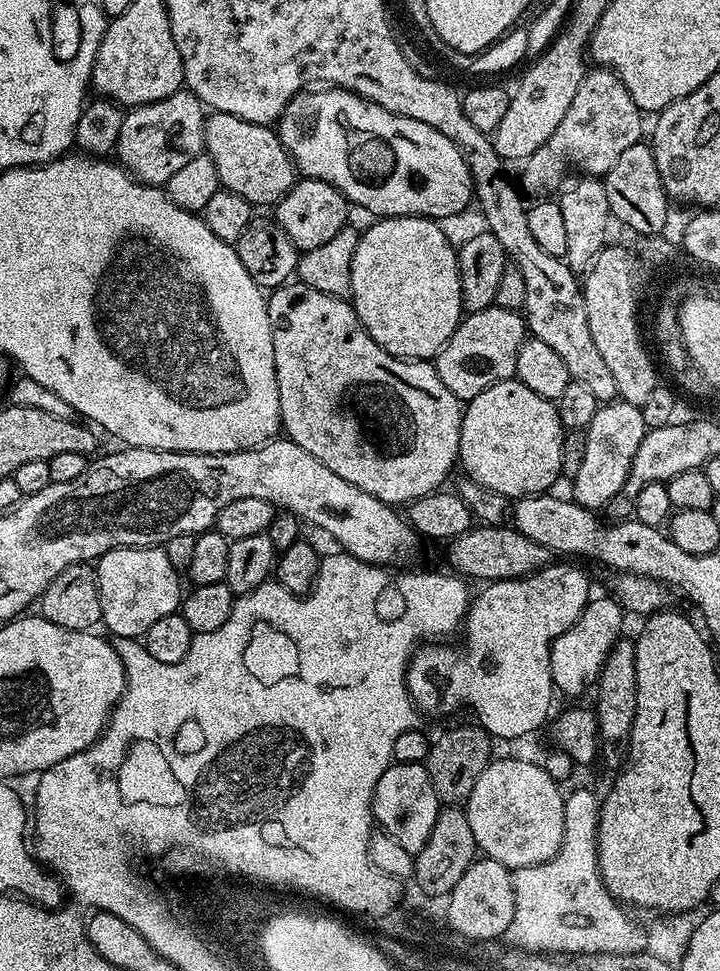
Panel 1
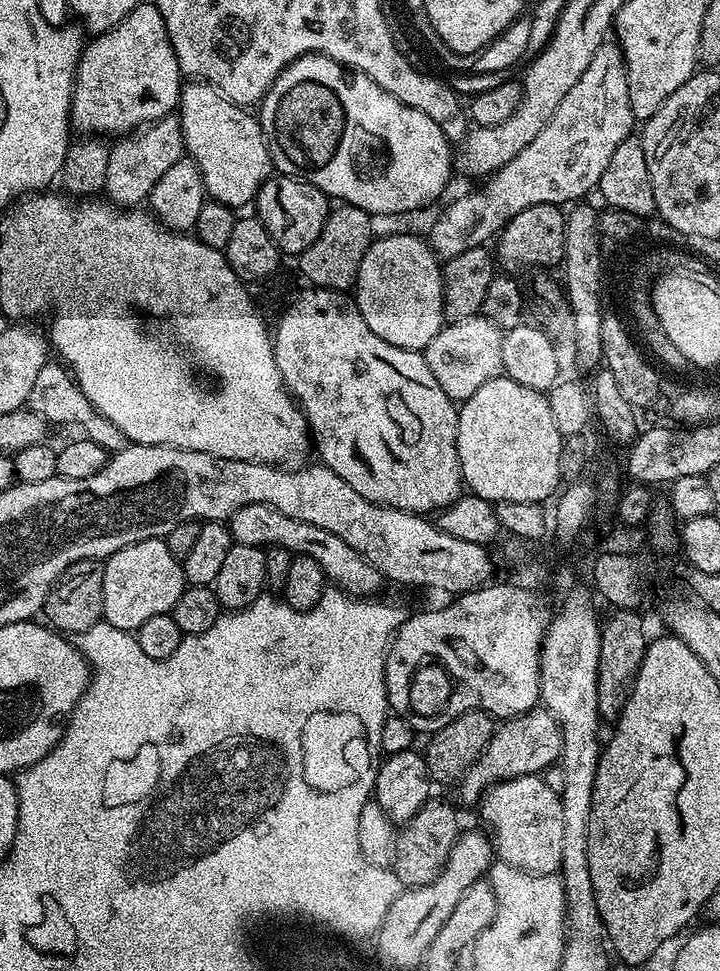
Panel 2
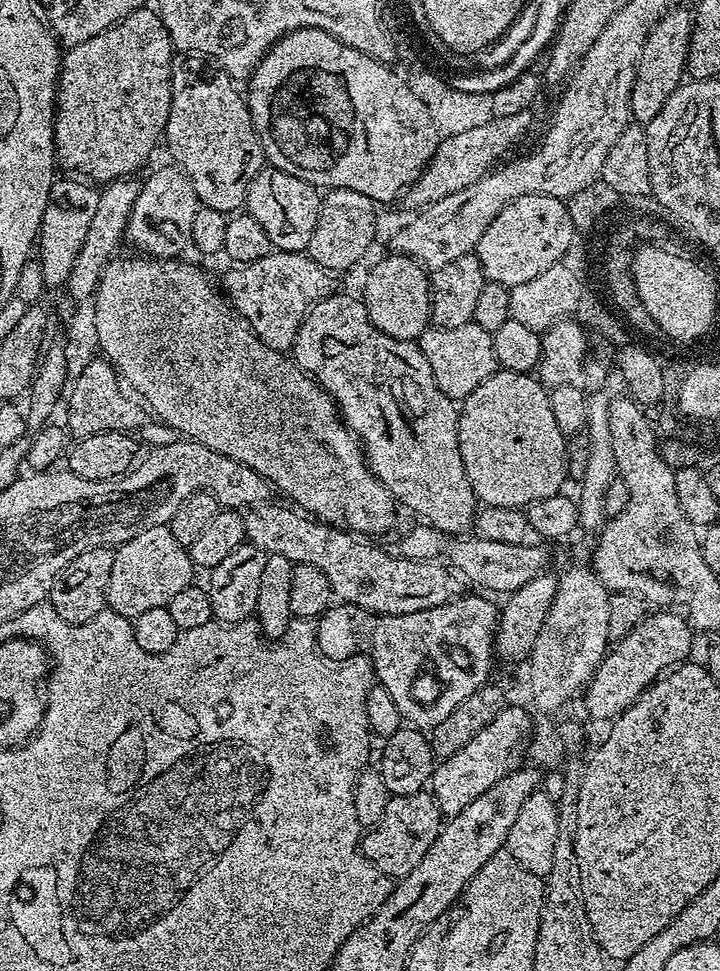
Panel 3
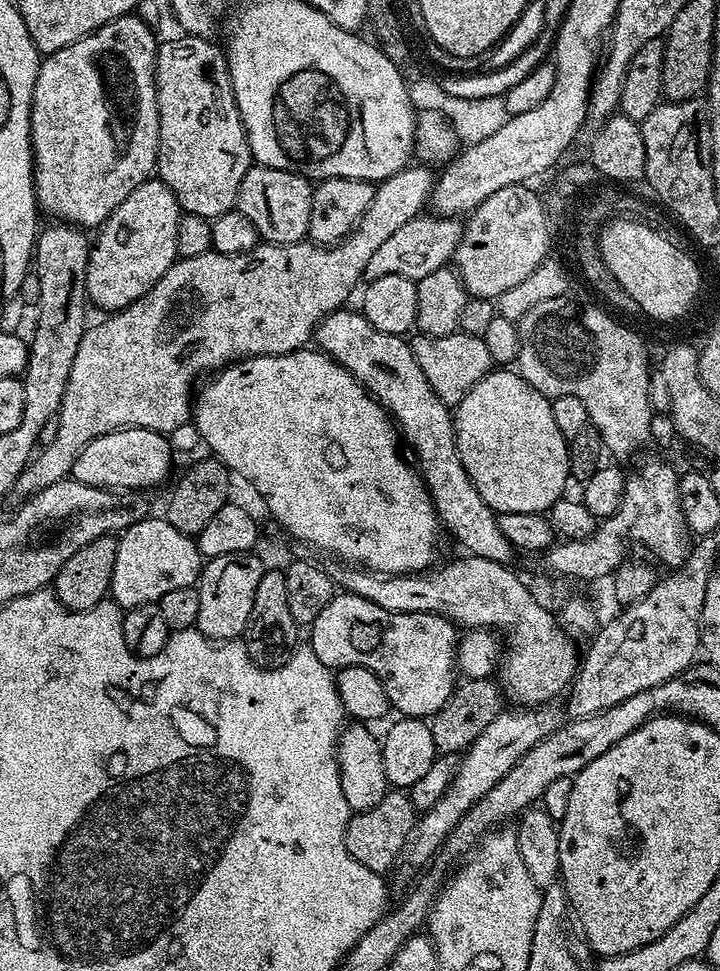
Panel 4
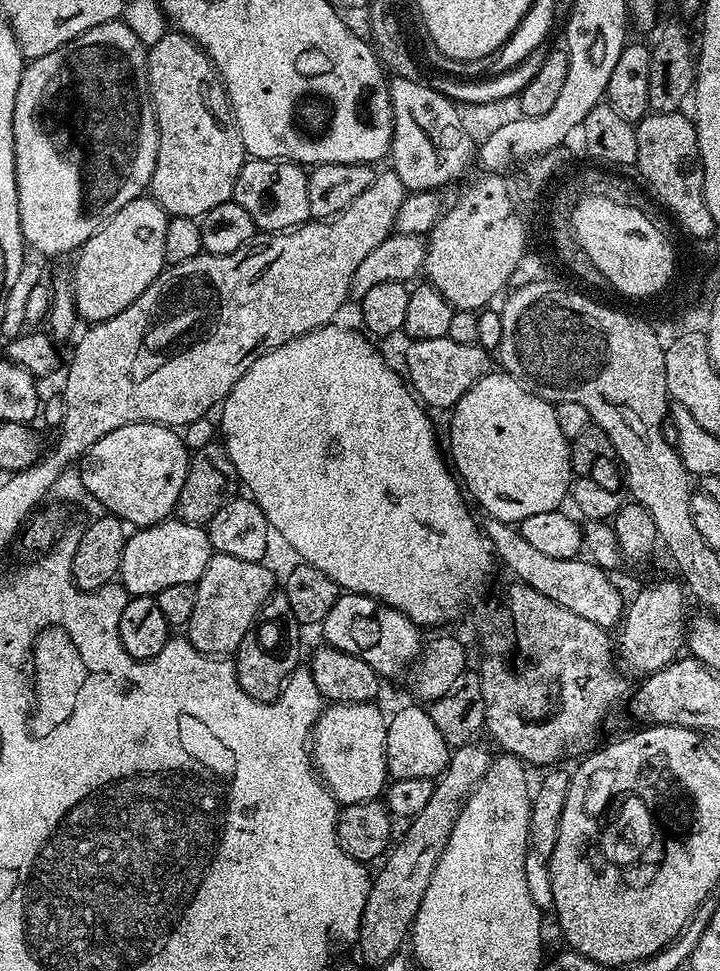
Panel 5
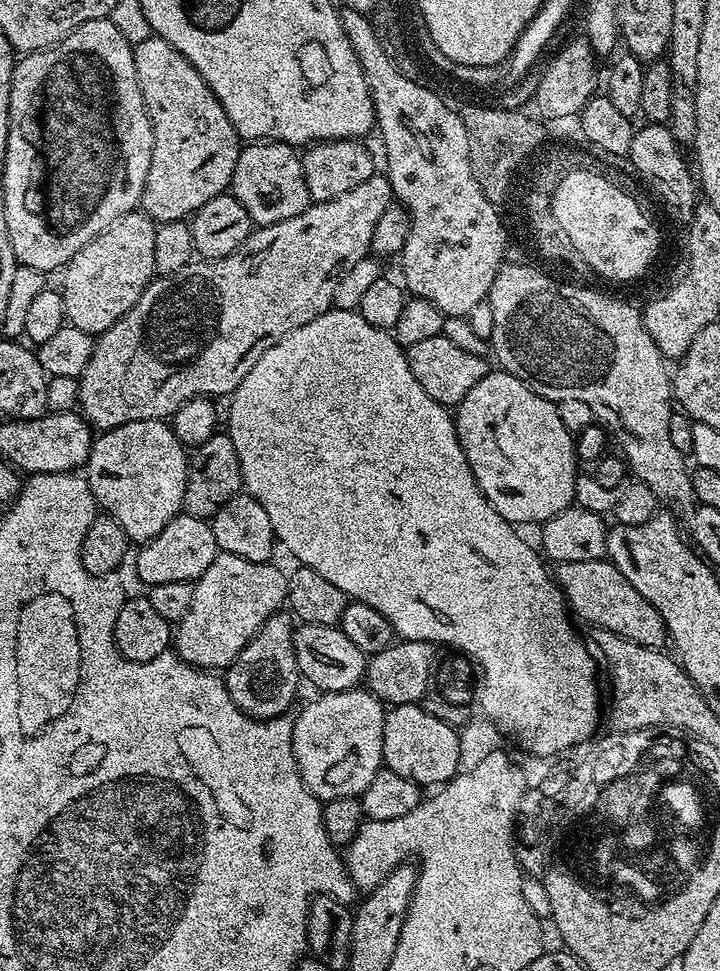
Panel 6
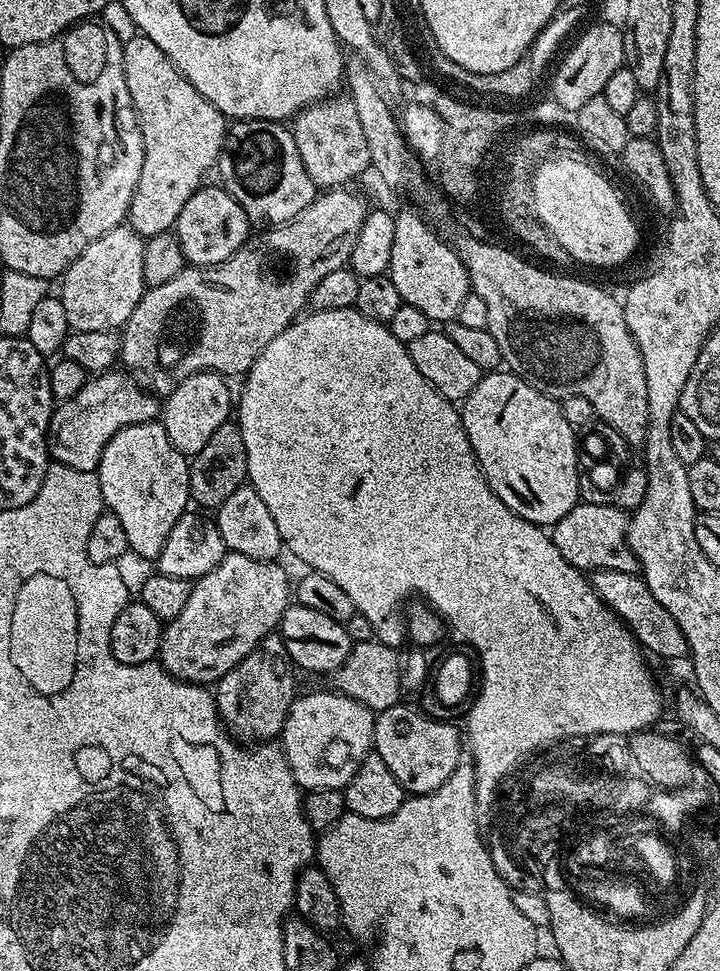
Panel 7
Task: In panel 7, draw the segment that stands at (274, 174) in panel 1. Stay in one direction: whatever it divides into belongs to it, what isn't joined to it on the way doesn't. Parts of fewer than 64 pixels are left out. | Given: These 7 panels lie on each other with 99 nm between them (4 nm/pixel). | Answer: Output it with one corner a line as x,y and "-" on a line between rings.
137,34
134,38
123,41
122,62
126,74
126,86
130,90
132,105
140,123
144,157
142,158
142,174
138,174
138,186
132,195
126,217
127,227
135,230
142,237
162,234
175,229
178,214
182,214
182,206
186,206
190,194
194,194
205,183
204,175
217,167
220,152
224,149
226,135
226,117
217,110
194,86
190,86
187,78
175,68
158,50
150,38

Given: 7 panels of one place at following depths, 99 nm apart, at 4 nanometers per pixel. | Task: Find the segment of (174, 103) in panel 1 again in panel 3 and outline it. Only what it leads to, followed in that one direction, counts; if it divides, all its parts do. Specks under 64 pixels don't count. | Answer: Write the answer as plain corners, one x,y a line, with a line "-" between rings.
132,178
113,180
105,185
99,194
97,213
90,220
89,233
82,244
78,258
75,259
74,268
71,270
70,278
64,287
64,294
71,304
80,304
88,300
88,296
96,289
99,289
104,269
107,268
108,261
115,252
120,240
125,237
130,210
133,209
137,200
139,183

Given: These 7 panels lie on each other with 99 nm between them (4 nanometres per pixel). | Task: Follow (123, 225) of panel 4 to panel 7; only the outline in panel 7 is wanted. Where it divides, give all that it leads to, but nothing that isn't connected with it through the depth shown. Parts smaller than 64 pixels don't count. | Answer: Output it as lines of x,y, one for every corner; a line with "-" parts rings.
127,226
106,230
106,234
94,238
94,242
74,258
72,265
64,269
64,285
58,289
58,295
62,306
66,306
66,322
71,331
123,329
146,291
142,274
144,242
145,237

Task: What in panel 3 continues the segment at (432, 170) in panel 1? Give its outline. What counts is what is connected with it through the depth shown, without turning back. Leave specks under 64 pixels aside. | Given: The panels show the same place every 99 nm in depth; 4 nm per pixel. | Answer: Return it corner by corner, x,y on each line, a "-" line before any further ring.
299,28
288,32
280,41
270,49
258,62
258,66
252,71
246,81
246,99
248,109
254,122
254,130
260,139
260,145
264,151
264,159
269,165
286,174
294,174
294,178
302,178
302,182
310,182
318,190
329,188
345,188
346,190
358,190
358,194
366,194
366,198
376,201
377,205
388,204
396,195
403,193
413,184
424,168
430,162
430,158
436,152
438,137
434,128
434,121
430,116
430,110
425,103
414,94
409,81
402,78
396,72
388,69
387,63
381,62
346,46
338,38
326,34
317,28

